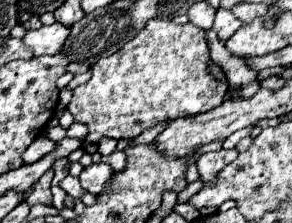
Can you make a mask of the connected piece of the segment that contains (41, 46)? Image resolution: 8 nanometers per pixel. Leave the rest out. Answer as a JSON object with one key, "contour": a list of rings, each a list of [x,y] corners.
{"contour":[[[55,22],[51,26],[41,26],[39,30],[29,30],[23,38],[23,42],[35,50],[35,56],[43,56],[43,54],[57,54],[67,36],[69,36],[69,28]]]}

